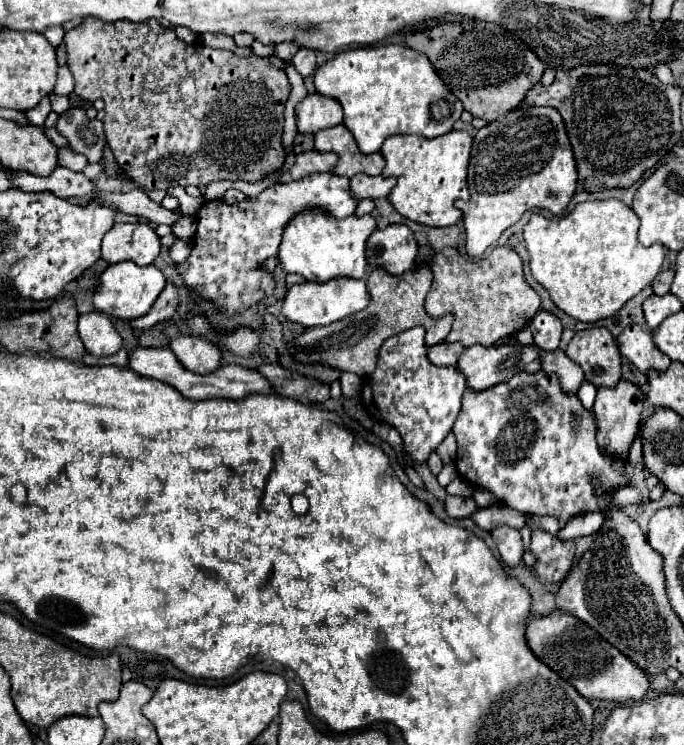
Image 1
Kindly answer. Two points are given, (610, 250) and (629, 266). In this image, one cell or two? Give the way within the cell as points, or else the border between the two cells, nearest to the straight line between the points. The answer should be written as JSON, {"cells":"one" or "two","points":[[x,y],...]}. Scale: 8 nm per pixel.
{"cells":"one","points":[[619,260]]}

